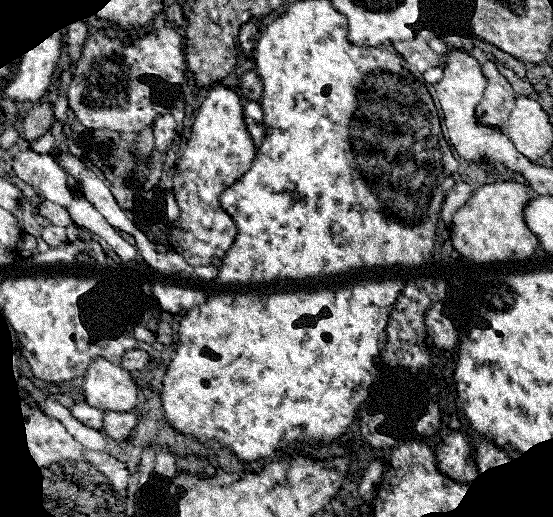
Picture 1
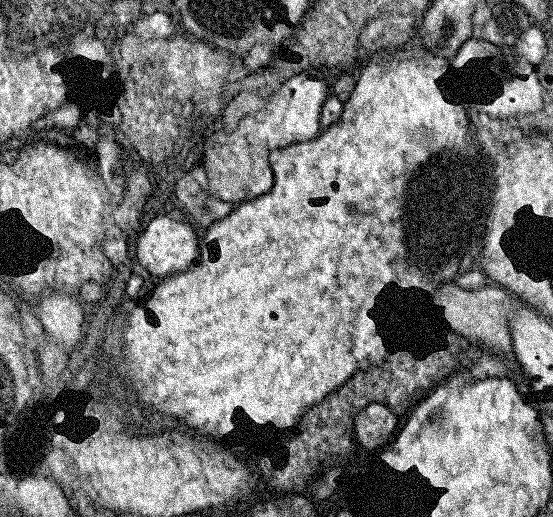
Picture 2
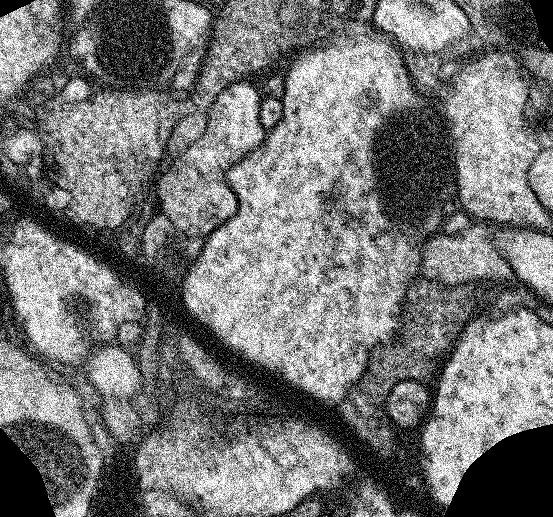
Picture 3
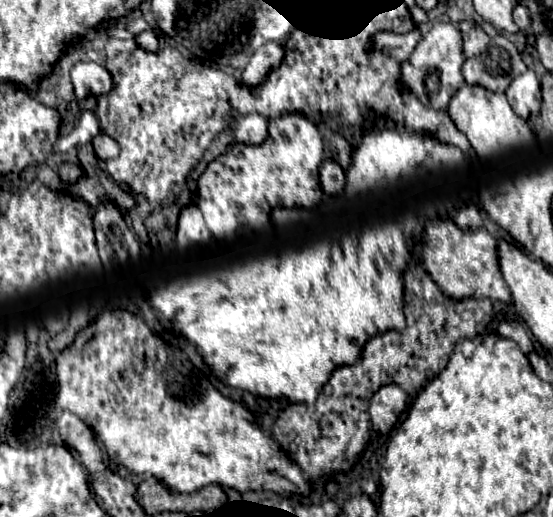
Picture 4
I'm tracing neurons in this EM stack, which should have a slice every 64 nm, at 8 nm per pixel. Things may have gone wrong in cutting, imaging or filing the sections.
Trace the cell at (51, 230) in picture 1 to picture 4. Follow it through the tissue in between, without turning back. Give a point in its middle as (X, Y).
(103, 147)

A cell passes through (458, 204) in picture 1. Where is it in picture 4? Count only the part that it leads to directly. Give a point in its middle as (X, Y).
(469, 217)

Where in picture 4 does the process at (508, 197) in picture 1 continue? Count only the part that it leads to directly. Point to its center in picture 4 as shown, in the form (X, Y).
(474, 265)

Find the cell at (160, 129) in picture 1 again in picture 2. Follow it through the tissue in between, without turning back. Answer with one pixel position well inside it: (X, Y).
(257, 58)

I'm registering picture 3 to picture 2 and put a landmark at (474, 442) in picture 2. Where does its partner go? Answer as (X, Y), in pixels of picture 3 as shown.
(513, 379)

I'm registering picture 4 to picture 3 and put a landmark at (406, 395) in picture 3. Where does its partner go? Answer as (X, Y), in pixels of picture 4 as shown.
(388, 400)

